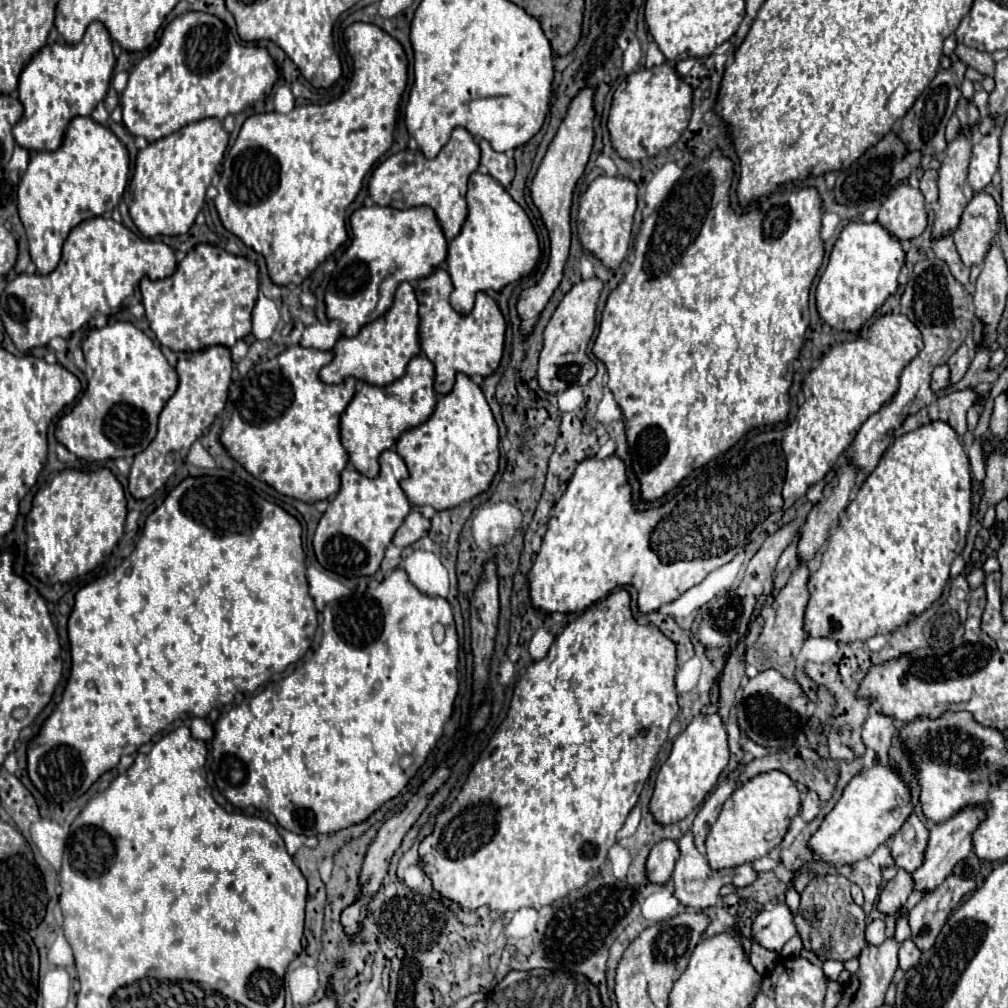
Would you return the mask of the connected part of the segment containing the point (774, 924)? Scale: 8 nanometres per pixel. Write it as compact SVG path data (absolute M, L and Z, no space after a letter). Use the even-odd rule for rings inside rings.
M780 903L772 911L758 913L756 919L752 921L750 935L752 935L752 941L756 941L764 949L776 951L780 955L784 943L792 935L796 935L794 919L792 919L792 913L790 913L788 905Z

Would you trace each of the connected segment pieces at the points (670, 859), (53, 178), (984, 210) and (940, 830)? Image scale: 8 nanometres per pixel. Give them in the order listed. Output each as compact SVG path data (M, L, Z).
M664 839L660 843L656 843L648 855L646 861L646 873L648 873L648 881L656 883L656 885L664 885L668 883L668 879L672 877L674 865L680 857L678 851L678 843Z
M74 117L64 133L62 145L56 151L32 153L28 169L22 173L18 185L18 215L24 223L30 243L30 255L38 267L38 273L48 275L52 273L52 269L56 269L56 265L60 263L62 243L80 221L88 217L102 217L102 215L108 217L112 213L112 209L118 205L126 189L128 171L130 171L130 159L126 147L106 125L96 123L92 117Z
M984 191L976 193L966 205L960 217L960 225L952 233L964 265L982 265L984 255L988 253L994 239L994 227L998 221L1000 213L992 195Z
M966 807L960 813L956 813L952 819L948 819L946 823L938 823L930 827L930 837L928 837L928 845L924 851L924 861L920 865L920 869L916 869L912 873L912 889L914 891L922 891L922 893L930 893L936 887L940 887L944 883L944 879L952 873L952 869L966 859L966 855L972 851L972 831L978 827L978 823L984 819L984 813L978 807Z

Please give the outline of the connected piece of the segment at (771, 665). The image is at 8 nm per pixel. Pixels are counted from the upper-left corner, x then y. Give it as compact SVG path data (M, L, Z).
M798 565L796 571L792 573L788 585L778 593L778 597L772 601L766 619L764 619L764 627L762 633L758 635L756 643L746 651L746 663L754 665L756 669L776 669L782 677L786 679L794 679L794 669L796 669L796 655L802 649L802 643L806 639L806 631L804 631L804 611L808 605L808 567L806 565Z

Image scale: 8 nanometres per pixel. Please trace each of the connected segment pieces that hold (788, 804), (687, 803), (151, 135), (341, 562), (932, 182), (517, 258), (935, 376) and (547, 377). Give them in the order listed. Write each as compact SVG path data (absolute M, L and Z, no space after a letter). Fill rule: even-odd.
M768 771L752 777L738 787L724 803L716 823L706 837L706 857L712 869L728 869L742 863L750 863L768 855L774 843L768 841L768 833L776 831L776 845L786 835L790 821L800 813L800 793L796 783L782 771Z
M698 715L674 739L670 757L660 767L654 793L650 797L650 813L658 825L674 825L696 809L716 785L720 773L728 765L728 739L720 715Z
M182 13L172 19L158 41L158 45L148 51L130 71L128 85L122 93L122 123L132 135L140 135L146 141L158 141L176 129L182 129L188 123L216 117L224 119L226 115L234 115L244 107L252 105L258 99L264 99L268 91L274 87L278 79L278 69L274 59L270 57L266 47L256 45L240 45L232 31L218 19L208 13Z
M386 449L380 455L380 473L372 479L364 477L356 469L346 467L342 471L340 491L330 501L314 533L314 551L324 569L344 577L374 575L378 571L384 549L410 513L410 501L400 487L400 481L406 477L406 463L392 449Z
M932 169L924 171L924 175L920 179L920 191L924 195L926 205L932 205L938 201L938 185L936 183L938 183L938 171L932 171Z
M474 171L468 179L466 201L466 221L446 253L446 269L454 287L450 303L458 313L472 311L478 291L500 291L504 285L524 277L540 257L538 237L528 215L496 179Z
M938 365L932 373L932 389L940 391L948 385L950 385L950 369L948 369L948 365Z
M592 277L576 283L560 301L544 329L544 347L538 361L538 385L546 393L562 393L570 385L586 385L596 375L596 365L588 357L588 343L596 327L596 303L602 281Z

